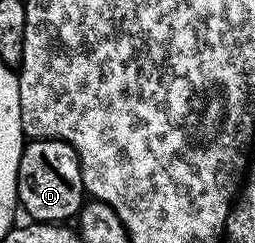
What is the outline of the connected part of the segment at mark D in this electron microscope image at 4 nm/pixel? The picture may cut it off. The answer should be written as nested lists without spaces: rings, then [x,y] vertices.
[[[35,138],[25,143],[17,173],[17,201],[33,222],[65,224],[76,219],[87,201],[81,158],[77,149],[58,138]]]

